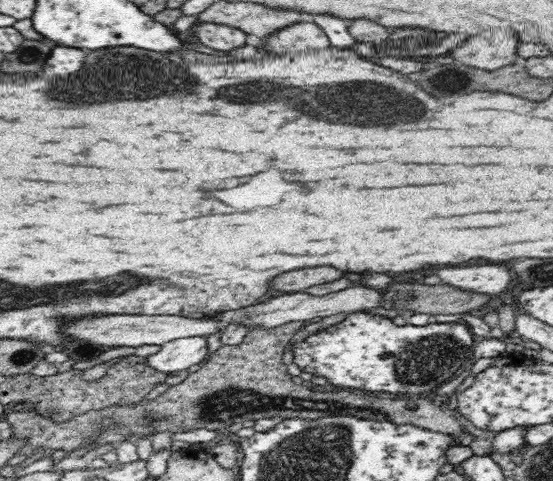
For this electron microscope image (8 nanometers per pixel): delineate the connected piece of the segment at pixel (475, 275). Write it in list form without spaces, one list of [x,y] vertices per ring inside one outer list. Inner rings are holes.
[[[483,265],[483,267],[465,267],[465,269],[451,269],[449,266],[434,270],[443,283],[467,289],[469,292],[502,297],[503,291],[509,285],[509,271],[499,265]]]

